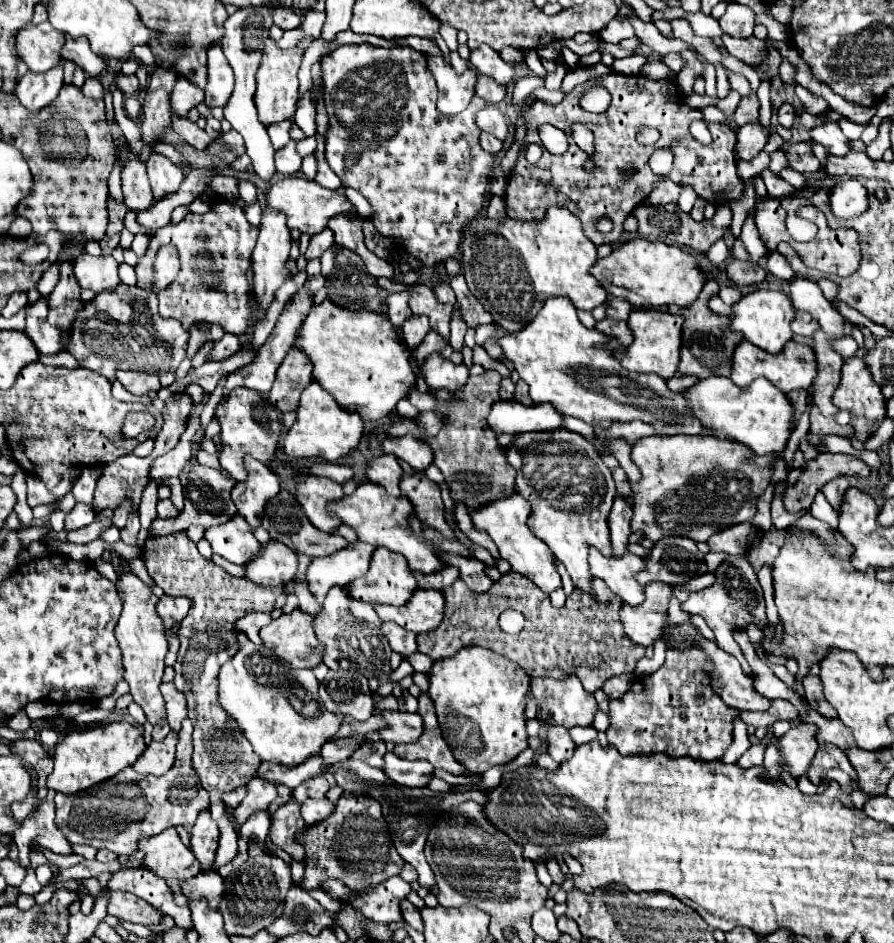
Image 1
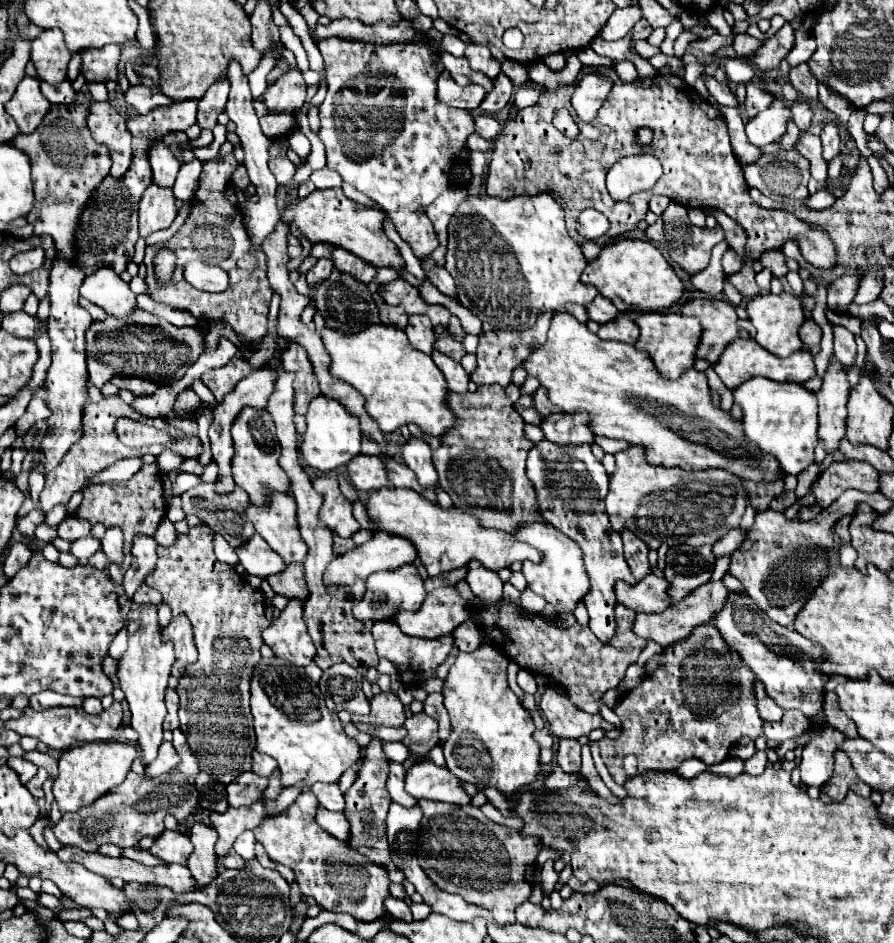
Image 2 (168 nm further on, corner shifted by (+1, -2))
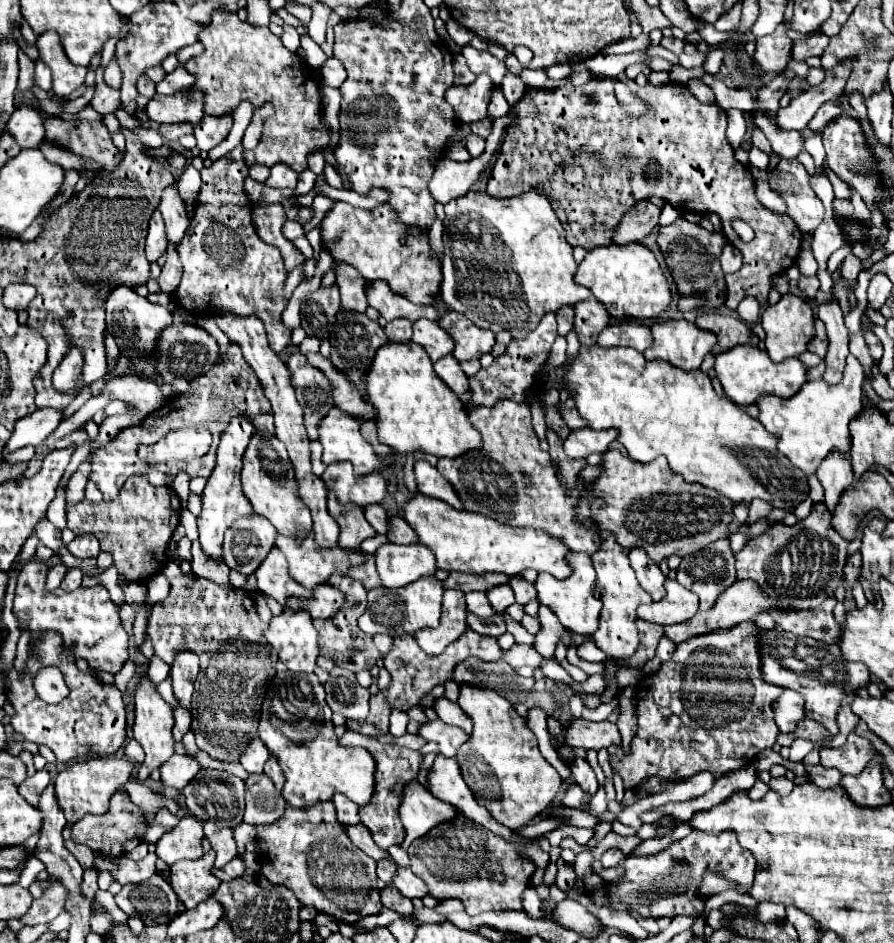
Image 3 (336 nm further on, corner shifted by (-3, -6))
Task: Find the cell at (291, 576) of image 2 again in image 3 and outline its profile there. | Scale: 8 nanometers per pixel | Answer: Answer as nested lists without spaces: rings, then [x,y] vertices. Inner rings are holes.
[[[318,585],[314,587],[314,597],[310,599],[302,599],[302,597],[290,597],[286,601],[286,607],[290,609],[302,609],[308,611],[312,617],[322,617],[328,619],[330,615],[334,615],[338,611],[338,607],[344,603],[344,595],[330,587],[330,585]]]

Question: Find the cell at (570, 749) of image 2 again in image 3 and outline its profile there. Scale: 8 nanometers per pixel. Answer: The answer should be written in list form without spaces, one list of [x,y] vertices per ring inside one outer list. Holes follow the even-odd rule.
[[[576,757],[572,763],[570,763],[570,771],[572,771],[572,779],[588,793],[588,795],[594,795],[596,789],[598,789],[598,779],[592,771],[592,767],[588,765],[586,759],[580,759]]]

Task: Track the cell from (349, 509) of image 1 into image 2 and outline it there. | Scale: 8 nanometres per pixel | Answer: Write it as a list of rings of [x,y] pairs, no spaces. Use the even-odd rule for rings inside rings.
[[[412,489],[374,491],[368,499],[366,509],[368,509],[368,517],[382,531],[406,537],[416,545],[420,561],[426,567],[430,577],[466,567],[470,561],[478,561],[486,569],[492,569],[492,571],[510,567],[516,561],[532,561],[532,563],[542,561],[542,553],[536,547],[514,539],[506,531],[484,529],[474,515],[458,511],[456,507],[442,509],[438,503],[428,501],[426,497],[418,495]]]

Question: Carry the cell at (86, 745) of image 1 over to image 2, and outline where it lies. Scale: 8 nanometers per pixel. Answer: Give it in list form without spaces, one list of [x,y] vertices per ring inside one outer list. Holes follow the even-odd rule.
[[[86,743],[62,753],[58,765],[60,775],[54,783],[54,797],[62,813],[76,813],[86,805],[92,805],[96,799],[118,787],[126,773],[132,767],[132,761],[138,757],[138,747],[128,743]]]

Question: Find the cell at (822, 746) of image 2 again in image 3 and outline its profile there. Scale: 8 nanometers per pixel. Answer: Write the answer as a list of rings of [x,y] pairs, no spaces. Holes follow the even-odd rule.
[[[850,733],[842,749],[820,749],[820,765],[836,767],[842,775],[858,775],[858,771],[864,771],[866,763],[876,755],[870,741]]]

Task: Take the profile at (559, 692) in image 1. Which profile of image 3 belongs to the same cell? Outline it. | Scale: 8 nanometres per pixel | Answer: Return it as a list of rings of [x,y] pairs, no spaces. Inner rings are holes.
[[[574,721],[566,725],[564,743],[570,747],[584,747],[584,749],[602,749],[610,747],[612,743],[620,743],[620,731],[610,721],[600,723],[586,723],[586,727],[572,727]]]

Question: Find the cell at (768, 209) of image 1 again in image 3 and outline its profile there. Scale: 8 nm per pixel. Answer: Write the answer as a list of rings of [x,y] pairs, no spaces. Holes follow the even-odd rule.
[[[600,75],[599,78],[594,78],[580,87],[570,85],[566,81],[557,89],[530,89],[516,105],[518,111],[516,123],[512,123],[506,129],[500,155],[488,179],[488,195],[514,197],[520,191],[530,191],[530,189],[546,195],[566,213],[572,231],[568,243],[572,247],[580,245],[588,251],[612,243],[622,213],[622,203],[614,203],[614,199],[622,199],[622,195],[626,195],[626,203],[634,203],[634,195],[658,195],[660,199],[666,199],[666,203],[670,203],[680,213],[702,213],[702,215],[716,213],[722,219],[724,235],[744,255],[742,269],[738,273],[726,275],[726,307],[734,311],[736,305],[746,295],[756,297],[758,303],[766,307],[768,291],[772,287],[770,281],[772,275],[778,275],[780,271],[784,273],[790,267],[790,261],[796,259],[796,223],[788,215],[776,215],[764,209],[756,201],[754,177],[740,161],[736,161],[734,151],[726,139],[726,111],[722,111],[718,105],[704,105],[686,87],[670,83],[664,89],[664,95],[656,91],[652,99],[646,99],[648,109],[640,117],[632,117],[624,113],[624,109],[620,107],[612,83],[614,83],[612,77]],[[586,97],[594,97],[598,105],[586,105]],[[650,157],[658,159],[662,165],[662,177],[654,183],[646,183],[642,179],[644,165]],[[734,219],[742,219],[754,229],[756,237],[752,243],[744,243],[736,235],[736,231],[732,229]]]

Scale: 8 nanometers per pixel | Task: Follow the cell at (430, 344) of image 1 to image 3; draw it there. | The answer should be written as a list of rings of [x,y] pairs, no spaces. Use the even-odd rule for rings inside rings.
[[[458,315],[454,317],[454,321],[450,321],[444,327],[446,333],[450,333],[450,337],[454,339],[456,347],[452,351],[456,361],[472,361],[472,359],[480,359],[480,355],[488,353],[492,349],[494,341],[494,333],[492,331],[484,331],[478,329],[474,323],[470,323],[464,315],[462,319],[458,319]]]

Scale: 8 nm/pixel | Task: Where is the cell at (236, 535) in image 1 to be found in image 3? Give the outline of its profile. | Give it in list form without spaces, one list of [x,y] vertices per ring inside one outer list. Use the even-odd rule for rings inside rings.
[[[276,547],[270,549],[268,557],[262,561],[262,565],[256,569],[254,575],[258,579],[258,589],[264,595],[280,601],[280,605],[284,605],[284,601],[292,595],[312,597],[312,591],[306,591],[300,583],[294,583],[294,579],[290,579],[286,559]]]

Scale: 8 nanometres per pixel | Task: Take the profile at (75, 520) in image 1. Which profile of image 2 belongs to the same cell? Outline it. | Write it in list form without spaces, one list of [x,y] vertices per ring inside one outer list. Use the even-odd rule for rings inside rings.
[[[74,515],[66,517],[60,525],[58,525],[58,535],[66,541],[76,541],[76,539],[82,539],[82,537],[88,537],[90,535],[90,529],[92,525],[84,519],[78,519]]]

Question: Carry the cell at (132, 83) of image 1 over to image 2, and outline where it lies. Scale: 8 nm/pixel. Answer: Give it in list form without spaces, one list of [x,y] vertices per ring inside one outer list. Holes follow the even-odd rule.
[[[156,81],[150,89],[144,87],[144,85],[130,87],[128,93],[126,93],[126,101],[134,107],[134,111],[136,111],[138,115],[146,115],[146,113],[150,113],[154,107],[162,107],[162,105],[174,103],[170,97],[162,95],[162,89],[160,89],[160,83],[158,83],[158,81]]]

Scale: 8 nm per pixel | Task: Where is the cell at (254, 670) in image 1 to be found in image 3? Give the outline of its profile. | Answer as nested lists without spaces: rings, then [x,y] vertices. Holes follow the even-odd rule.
[[[268,701],[262,705],[262,719],[258,727],[258,737],[264,741],[268,751],[278,759],[286,783],[284,783],[284,799],[294,807],[306,807],[316,801],[328,801],[336,791],[344,793],[348,799],[352,799],[358,805],[364,805],[370,801],[374,791],[374,759],[372,755],[362,747],[342,747],[338,743],[338,737],[314,737],[310,743],[296,743],[288,739],[284,733],[276,731],[270,723],[268,713]]]

